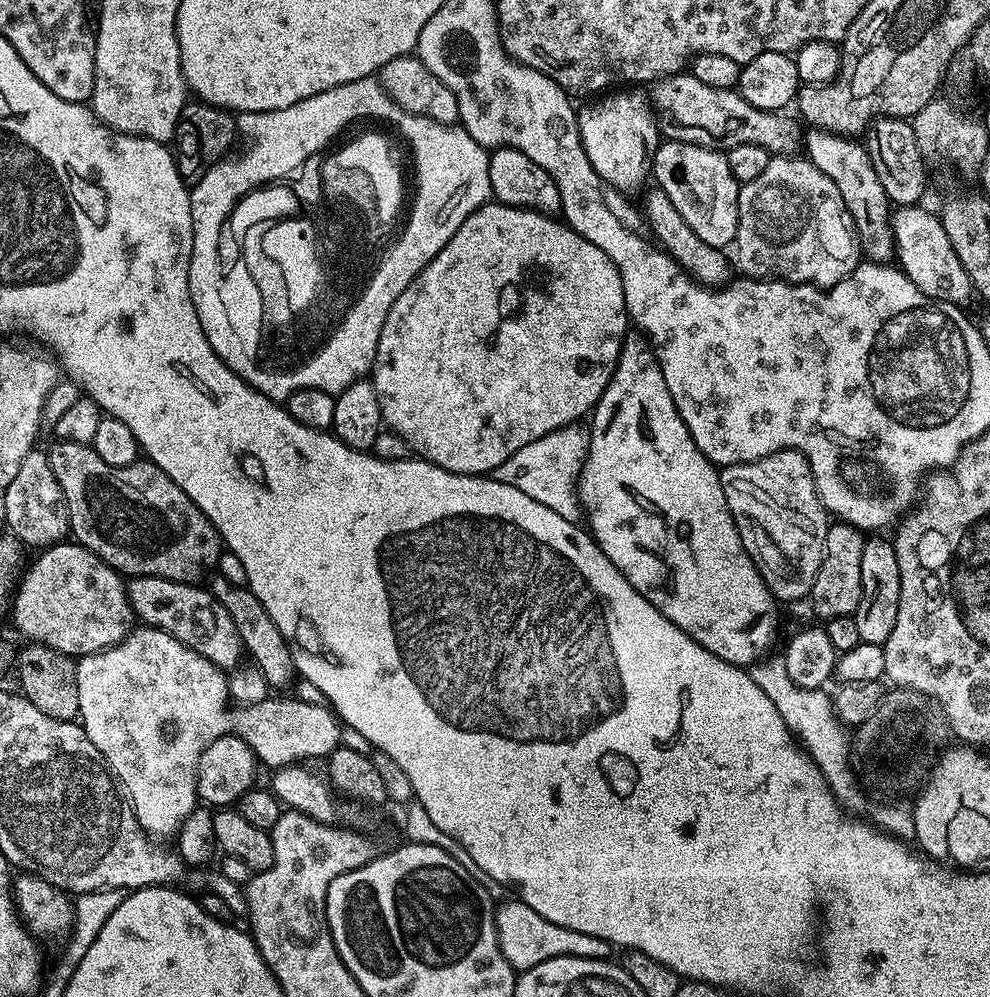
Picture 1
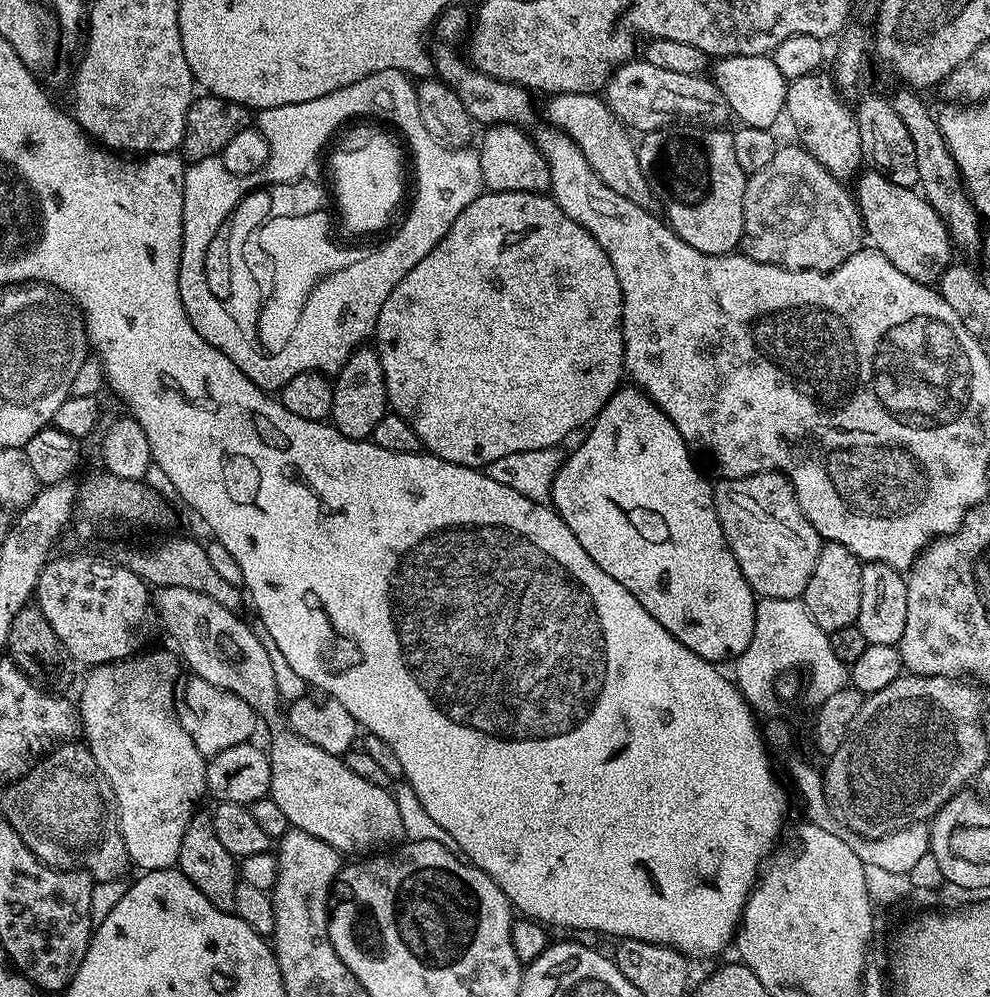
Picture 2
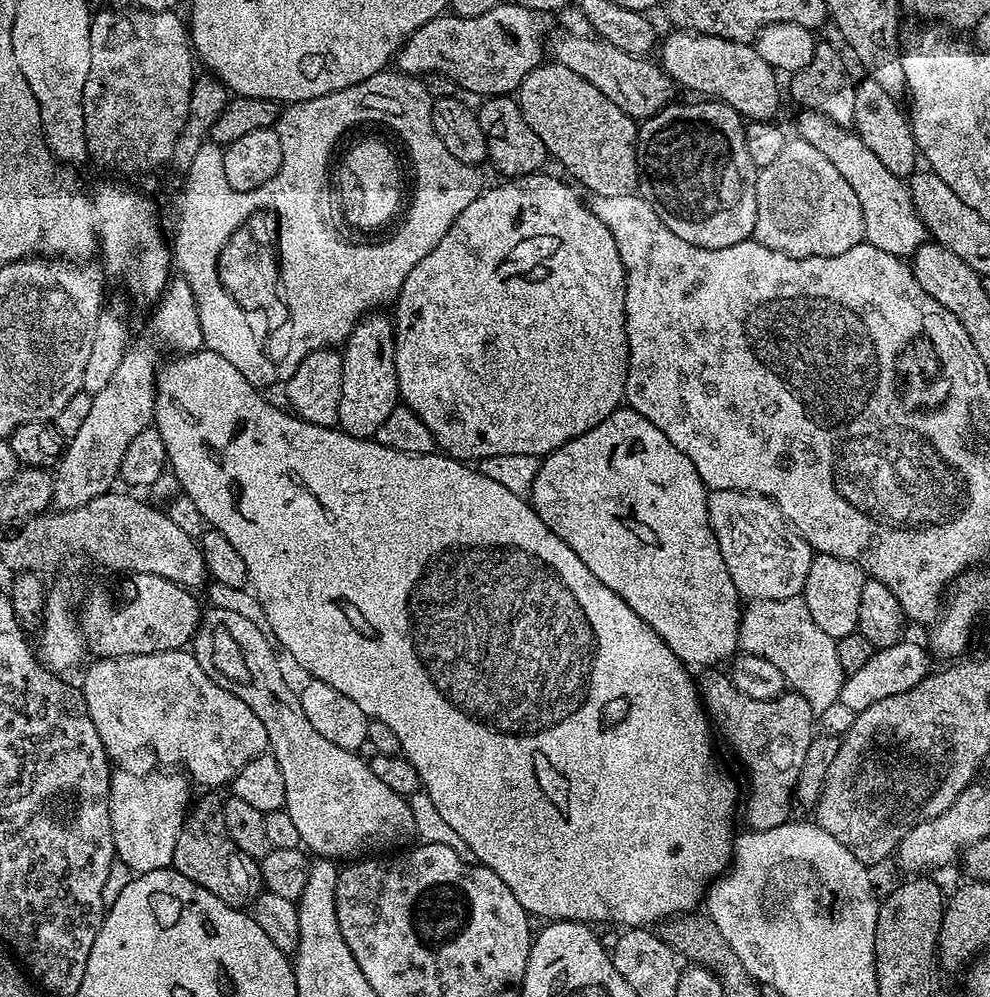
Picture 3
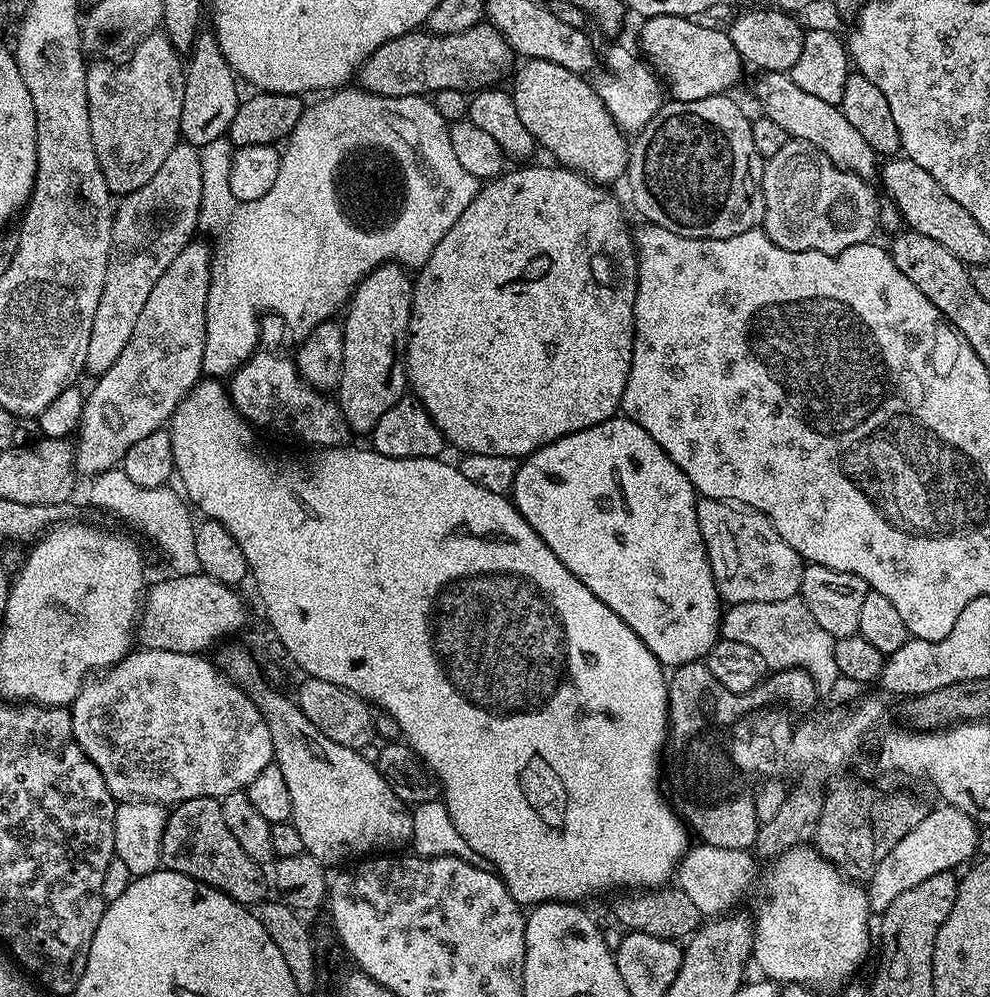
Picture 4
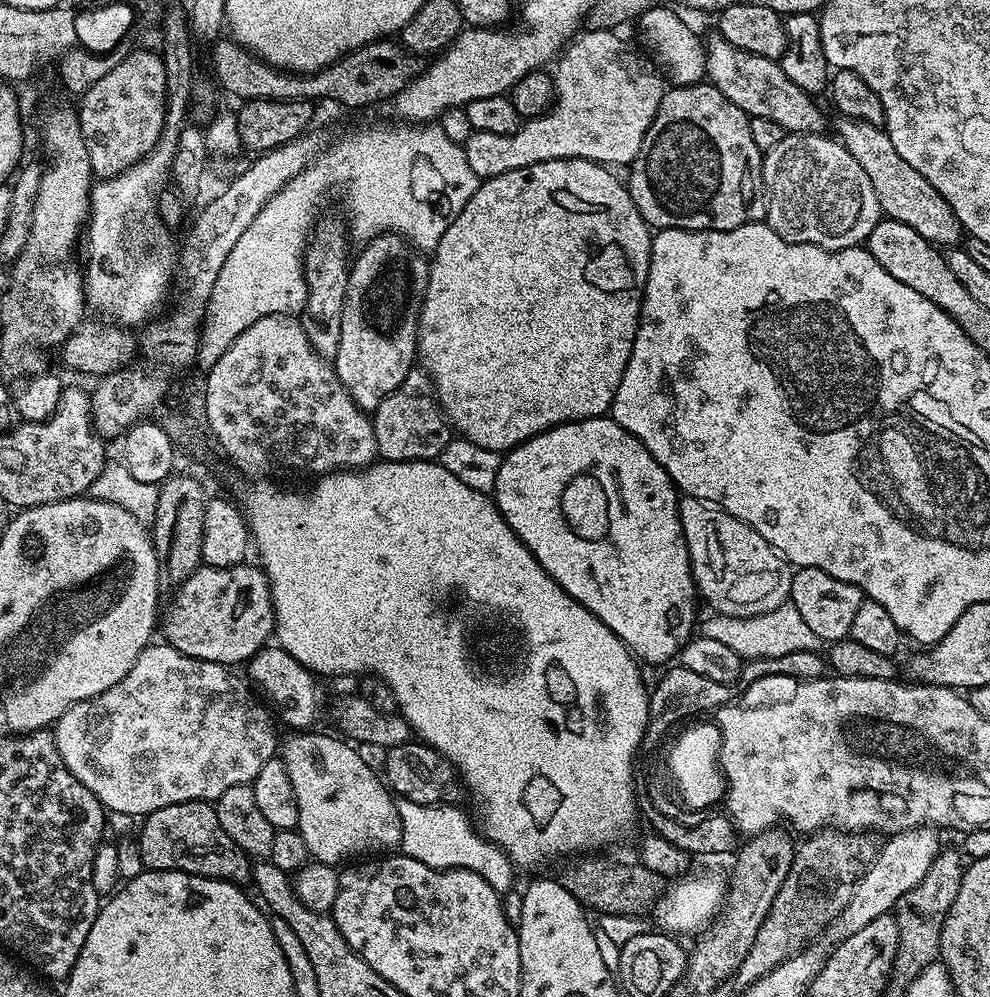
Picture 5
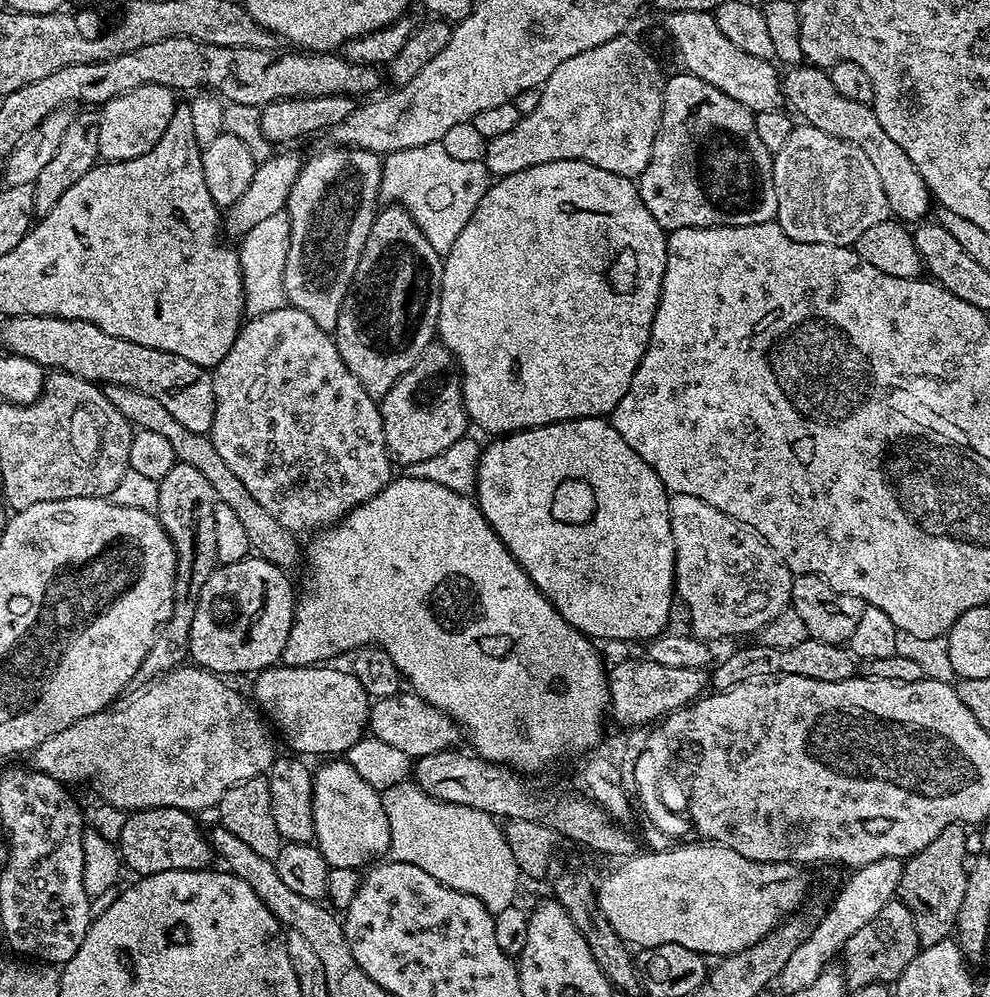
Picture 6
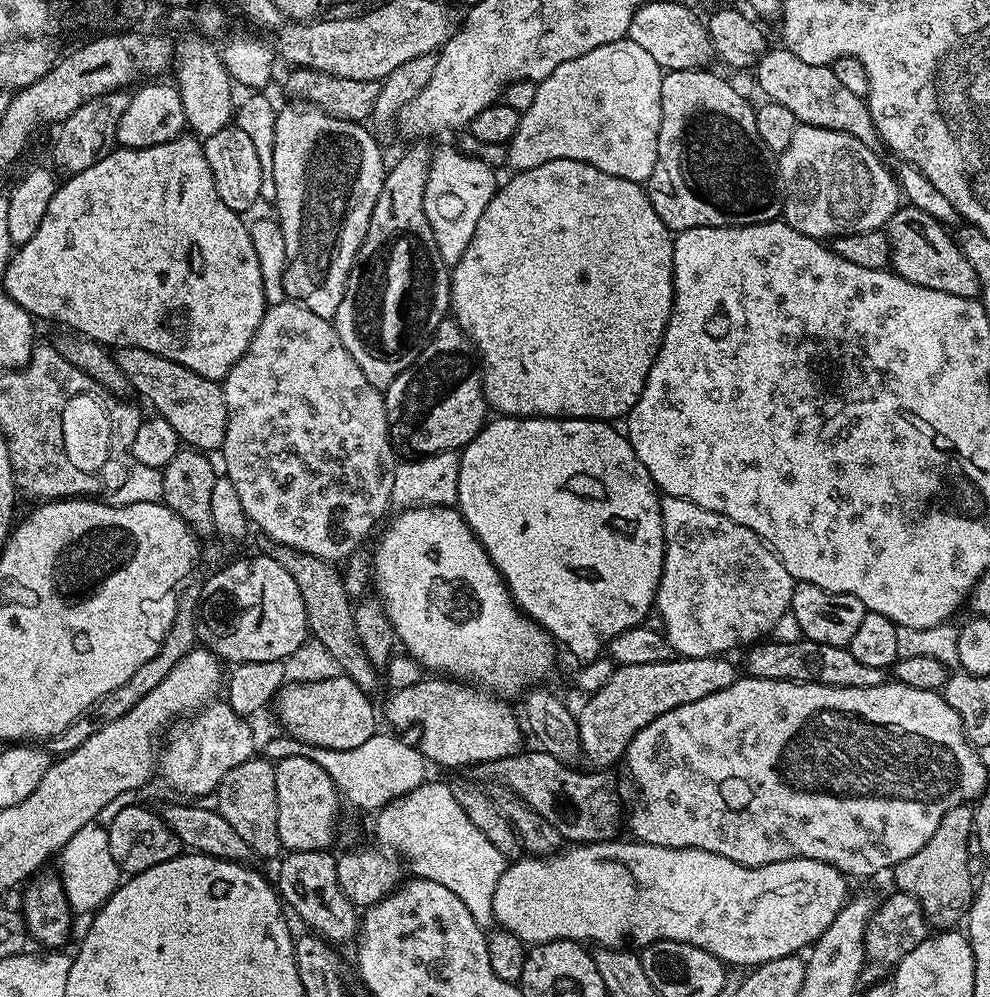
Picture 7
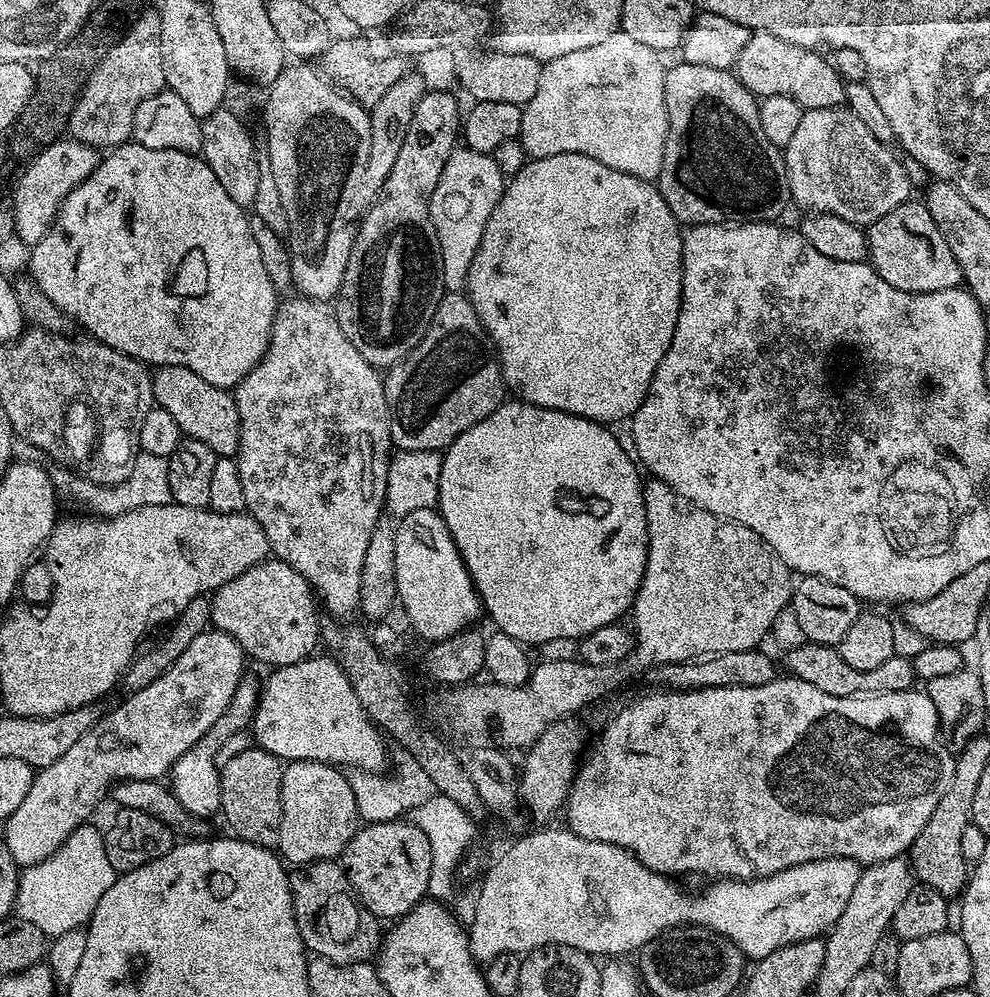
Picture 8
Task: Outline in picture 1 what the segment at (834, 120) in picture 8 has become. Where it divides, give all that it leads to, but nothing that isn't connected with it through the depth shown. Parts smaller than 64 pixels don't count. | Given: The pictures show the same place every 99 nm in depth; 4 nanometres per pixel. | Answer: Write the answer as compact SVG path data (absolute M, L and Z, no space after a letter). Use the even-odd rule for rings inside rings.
M796 154L773 155L770 166L754 182L740 185L738 194L738 230L734 241L736 248L735 267L741 268L748 278L771 278L787 280L790 284L812 284L815 288L833 288L842 282L862 262L860 239L854 226L854 218L850 218L850 210L846 210L846 202L842 202L842 194L838 194L838 186L818 170L812 161Z

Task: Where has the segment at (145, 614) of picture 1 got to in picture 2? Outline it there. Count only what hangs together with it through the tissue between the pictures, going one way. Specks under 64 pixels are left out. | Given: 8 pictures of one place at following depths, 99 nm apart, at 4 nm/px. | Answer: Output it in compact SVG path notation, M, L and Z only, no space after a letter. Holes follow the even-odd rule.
M166 586L155 589L154 603L163 631L165 628L172 635L172 640L176 643L177 648L175 651L178 653L179 659L186 665L187 671L189 668L192 676L210 682L210 686L218 686L227 692L237 692L256 711L256 715L261 721L276 720L279 716L281 719L280 684L276 681L276 668L272 665L273 653L263 639L260 641L256 637L255 630L246 621L236 617L237 613L233 609L218 606L218 602L214 602L214 598L206 598L206 594L198 594L198 590L190 590L186 586Z

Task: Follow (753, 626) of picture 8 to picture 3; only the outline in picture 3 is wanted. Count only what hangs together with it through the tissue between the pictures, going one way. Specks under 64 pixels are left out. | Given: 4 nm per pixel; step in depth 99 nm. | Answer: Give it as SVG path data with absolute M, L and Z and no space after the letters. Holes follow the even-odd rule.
M734 490L709 491L708 517L710 526L714 530L714 538L718 538L718 546L722 550L726 570L730 570L730 578L736 589L740 591L741 597L748 600L781 600L803 593L806 574L810 574L814 549L790 527L782 510L778 510L771 496Z

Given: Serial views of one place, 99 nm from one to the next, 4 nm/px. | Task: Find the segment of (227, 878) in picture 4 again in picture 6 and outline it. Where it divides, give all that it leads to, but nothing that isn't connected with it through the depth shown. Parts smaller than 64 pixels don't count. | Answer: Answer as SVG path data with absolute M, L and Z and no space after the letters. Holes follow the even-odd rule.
M141 808L127 813L120 828L118 851L125 869L137 877L166 870L207 869L214 860L212 841L200 829L197 817L183 808Z

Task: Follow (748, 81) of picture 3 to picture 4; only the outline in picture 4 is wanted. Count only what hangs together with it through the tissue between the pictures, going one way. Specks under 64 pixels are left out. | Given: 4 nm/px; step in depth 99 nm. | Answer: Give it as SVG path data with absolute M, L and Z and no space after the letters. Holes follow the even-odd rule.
M663 16L650 18L639 25L639 51L646 57L647 63L662 77L671 99L682 102L694 102L698 98L710 98L727 93L740 80L742 61L738 50L734 50L734 42L728 37L727 31L707 28L704 22L686 16Z

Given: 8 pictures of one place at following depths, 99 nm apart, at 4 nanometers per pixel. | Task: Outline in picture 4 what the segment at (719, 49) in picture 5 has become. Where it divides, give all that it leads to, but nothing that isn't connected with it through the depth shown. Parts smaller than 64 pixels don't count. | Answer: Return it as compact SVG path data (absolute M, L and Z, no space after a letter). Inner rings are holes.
M760 72L756 80L756 100L760 103L759 111L770 118L770 122L778 122L782 130L786 130L793 140L808 140L826 158L830 158L840 168L858 174L862 179L871 181L878 172L878 154L858 134L858 129L846 118L846 114L837 105L822 102L814 94L806 94L786 72Z

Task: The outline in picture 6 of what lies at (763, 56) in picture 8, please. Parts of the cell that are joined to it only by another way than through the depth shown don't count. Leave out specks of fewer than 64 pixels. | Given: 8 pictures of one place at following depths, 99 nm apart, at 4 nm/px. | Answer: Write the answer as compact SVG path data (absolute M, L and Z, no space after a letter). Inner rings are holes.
M815 66L789 67L782 76L782 96L786 104L789 104L787 107L797 117L800 115L799 119L803 123L822 130L822 134L830 134L834 138L842 138L859 146L862 154L870 158L870 163L873 164L878 179L882 182L889 213L895 219L901 222L920 222L925 219L924 203L929 203L930 200L926 182L922 174L918 174L914 162L906 158L906 150L902 150L902 146L898 146L898 142L894 142L894 138L890 138L890 134L882 130L882 122L878 122L876 109L871 104L854 102L838 94L838 90L834 90L834 82L830 82L827 71Z

